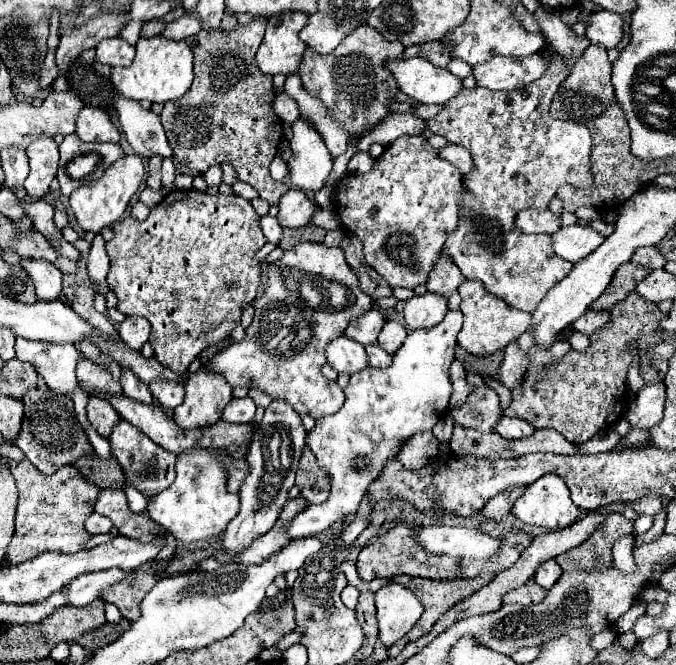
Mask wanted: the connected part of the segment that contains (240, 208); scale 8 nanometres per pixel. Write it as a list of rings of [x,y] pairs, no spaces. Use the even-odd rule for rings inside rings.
[[[175,190],[175,192],[169,192],[159,206],[151,208],[147,220],[137,222],[137,220],[133,220],[131,216],[127,216],[125,220],[113,224],[113,232],[115,232],[113,240],[107,242],[107,254],[109,254],[109,258],[111,258],[111,270],[109,270],[109,274],[107,274],[107,284],[109,284],[109,288],[115,292],[115,296],[117,296],[117,300],[119,300],[119,302],[117,302],[117,310],[123,312],[125,316],[143,316],[143,318],[147,318],[147,320],[151,322],[149,342],[151,342],[151,346],[153,346],[153,350],[155,350],[155,358],[157,358],[163,366],[171,368],[173,372],[185,374],[187,368],[189,368],[189,364],[191,364],[207,346],[213,346],[213,344],[217,344],[219,340],[229,338],[231,330],[241,322],[241,312],[243,312],[243,308],[245,308],[247,304],[251,304],[251,302],[255,300],[255,296],[257,296],[257,290],[259,290],[259,284],[261,284],[261,264],[259,264],[259,260],[255,258],[255,252],[267,242],[267,238],[263,236],[263,232],[261,232],[261,228],[259,228],[259,216],[257,216],[257,212],[253,210],[253,206],[251,206],[249,200],[245,200],[245,198],[237,196],[237,194],[229,194],[229,196],[225,196],[225,194],[215,194],[215,196],[211,196],[211,194],[197,192],[197,190],[187,190],[187,192],[185,192],[185,190]]]

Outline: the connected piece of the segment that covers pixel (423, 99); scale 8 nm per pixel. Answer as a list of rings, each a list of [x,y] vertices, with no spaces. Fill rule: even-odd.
[[[407,58],[395,62],[391,72],[407,96],[421,104],[445,104],[463,88],[461,80],[447,68],[433,66],[425,58]]]

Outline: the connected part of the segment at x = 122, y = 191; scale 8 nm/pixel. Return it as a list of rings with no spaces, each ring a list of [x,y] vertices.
[[[137,154],[123,156],[117,162],[113,162],[103,172],[101,178],[93,180],[93,182],[89,182],[85,186],[79,186],[77,190],[73,190],[71,196],[69,196],[69,204],[71,204],[71,210],[75,212],[75,218],[77,218],[79,226],[83,230],[89,230],[89,232],[97,234],[103,228],[107,228],[113,222],[117,222],[123,216],[123,212],[127,210],[131,196],[139,190],[143,174],[145,174],[145,166],[143,166],[141,156],[137,156]]]

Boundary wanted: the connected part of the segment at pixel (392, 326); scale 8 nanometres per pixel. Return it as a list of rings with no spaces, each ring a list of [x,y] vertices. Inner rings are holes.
[[[389,320],[389,322],[385,322],[385,326],[383,326],[381,334],[379,334],[379,346],[385,352],[395,354],[401,348],[405,336],[407,336],[407,328],[403,324],[399,324],[399,322]]]

